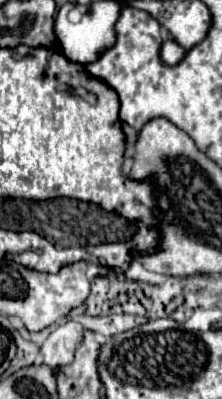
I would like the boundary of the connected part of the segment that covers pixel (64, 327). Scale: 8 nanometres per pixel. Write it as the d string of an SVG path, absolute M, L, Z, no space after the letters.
M67 320L65 324L61 324L55 332L51 332L51 336L41 346L43 362L51 368L61 368L71 364L75 350L83 342L83 334L85 330L79 322Z

